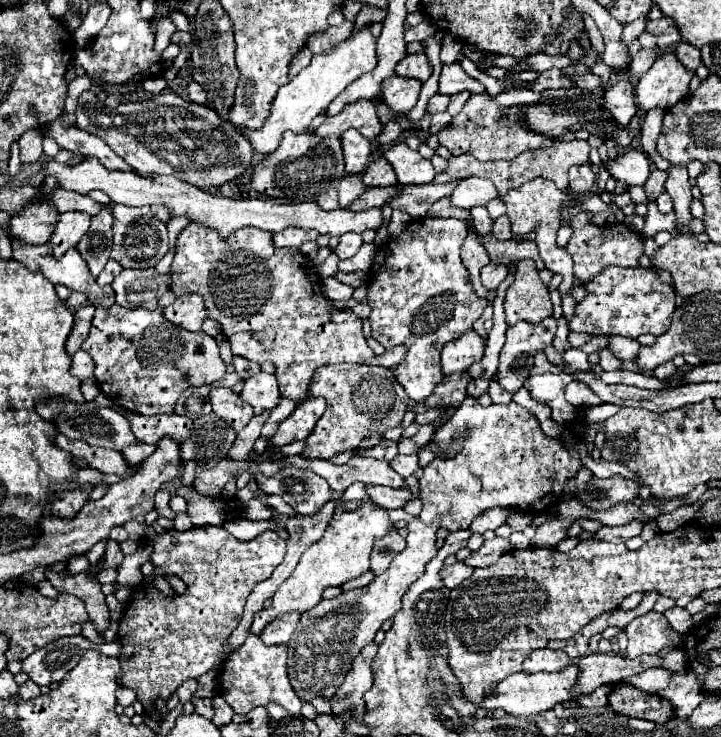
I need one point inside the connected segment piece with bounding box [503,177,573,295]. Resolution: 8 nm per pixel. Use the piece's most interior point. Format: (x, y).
(536, 206)

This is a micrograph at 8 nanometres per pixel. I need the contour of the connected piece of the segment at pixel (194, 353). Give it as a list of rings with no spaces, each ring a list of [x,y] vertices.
[[[111,305],[109,309],[95,309],[89,337],[83,341],[81,349],[93,357],[97,385],[113,401],[113,405],[147,417],[159,413],[173,413],[173,407],[185,389],[211,385],[223,379],[223,375],[227,373],[227,367],[219,357],[219,347],[215,339],[203,331],[187,333],[185,329],[167,323],[167,319],[163,317],[163,309],[145,311],[119,305]]]

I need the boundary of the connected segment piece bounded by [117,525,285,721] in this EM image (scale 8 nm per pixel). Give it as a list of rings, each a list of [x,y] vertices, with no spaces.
[[[213,525],[191,529],[187,533],[179,533],[179,531],[157,533],[153,527],[145,527],[145,539],[151,541],[153,545],[151,563],[155,571],[151,577],[177,573],[182,575],[181,579],[187,585],[187,589],[185,593],[175,593],[171,599],[165,597],[151,583],[141,583],[135,589],[135,597],[131,605],[125,609],[117,631],[117,643],[121,643],[121,651],[131,651],[131,655],[121,657],[121,671],[117,677],[121,679],[123,687],[135,689],[137,699],[143,703],[145,713],[151,719],[163,721],[167,715],[165,703],[175,693],[175,689],[187,679],[201,677],[203,673],[213,669],[229,655],[229,649],[225,645],[227,637],[239,625],[245,601],[253,591],[253,587],[259,581],[269,579],[275,567],[283,561],[285,541],[273,531],[265,531],[251,541],[239,541],[223,527],[213,527]]]

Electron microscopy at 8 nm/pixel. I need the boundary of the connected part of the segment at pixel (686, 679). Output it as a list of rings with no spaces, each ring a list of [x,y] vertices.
[[[685,669],[683,673],[675,673],[671,677],[669,687],[661,689],[659,697],[669,699],[675,705],[675,721],[679,721],[691,715],[691,711],[701,703],[705,693],[703,683],[697,679],[697,675],[691,669]]]

